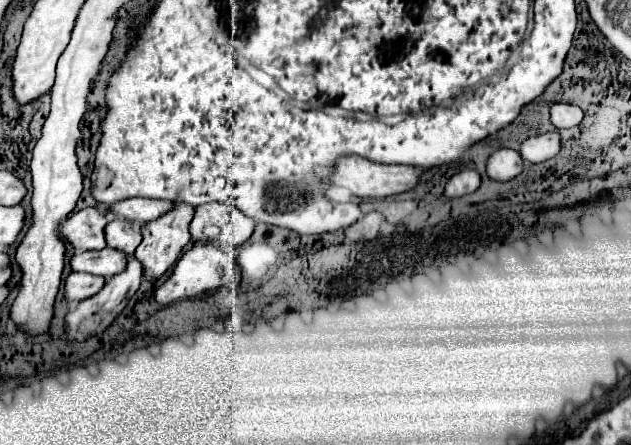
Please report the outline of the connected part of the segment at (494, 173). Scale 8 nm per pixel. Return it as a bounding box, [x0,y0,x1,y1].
[487,148,523,182]

